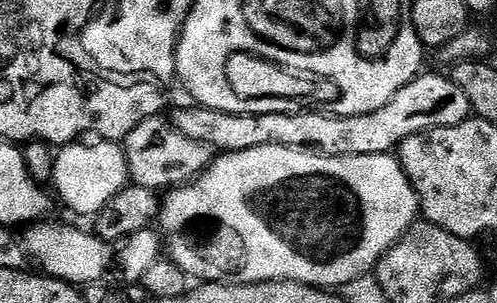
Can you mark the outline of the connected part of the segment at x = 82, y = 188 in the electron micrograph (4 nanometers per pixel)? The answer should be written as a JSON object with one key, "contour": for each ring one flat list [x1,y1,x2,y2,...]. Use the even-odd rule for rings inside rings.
{"contour":[[74,142,56,149,52,187,57,187,67,207,77,216,92,218,130,183,124,147,117,142]]}

